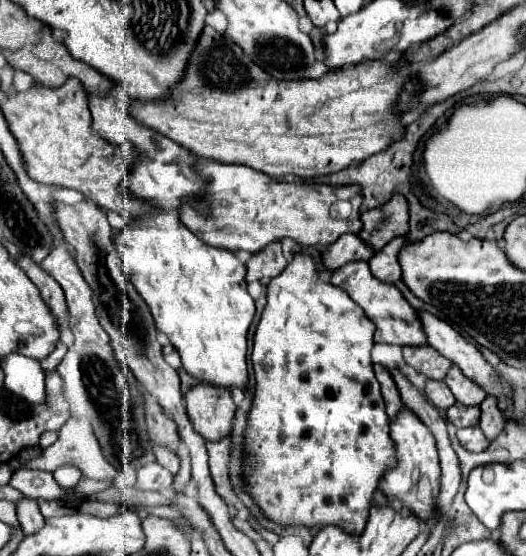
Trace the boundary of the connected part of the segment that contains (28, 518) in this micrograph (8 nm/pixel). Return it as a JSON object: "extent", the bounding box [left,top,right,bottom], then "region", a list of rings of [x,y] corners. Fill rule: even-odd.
{"extent":[17,498,45,536],"region":[[[23,498],[23,502],[17,502],[17,518],[23,528],[23,536],[37,534],[45,526],[45,518],[39,512],[39,506],[31,498]]]}

